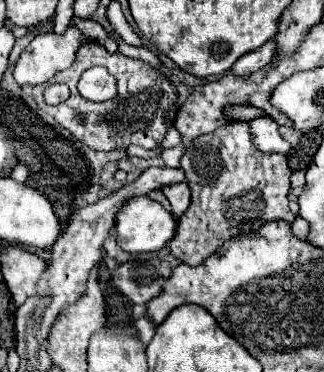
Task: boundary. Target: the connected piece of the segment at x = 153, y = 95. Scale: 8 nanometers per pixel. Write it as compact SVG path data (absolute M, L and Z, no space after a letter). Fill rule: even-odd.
M89 41L85 45L81 45L81 49L77 51L77 57L73 61L73 65L59 73L55 77L55 83L65 83L71 89L71 95L65 103L61 105L47 105L43 99L43 87L35 85L35 87L25 87L25 91L29 95L33 95L33 99L37 101L37 105L47 111L61 127L69 129L79 141L83 141L87 147L97 149L97 151L113 151L113 149L125 149L129 143L133 145L141 145L145 149L157 149L161 145L161 141L165 139L167 129L175 123L175 115L177 115L177 87L157 69L149 67L147 63L139 61L139 59L129 59L121 53L107 53L105 47ZM93 65L103 65L109 69L109 73L117 79L117 97L105 103L89 103L85 101L79 91L77 91L77 81L81 77L81 73ZM85 113L85 121L79 123L75 119L75 115Z

